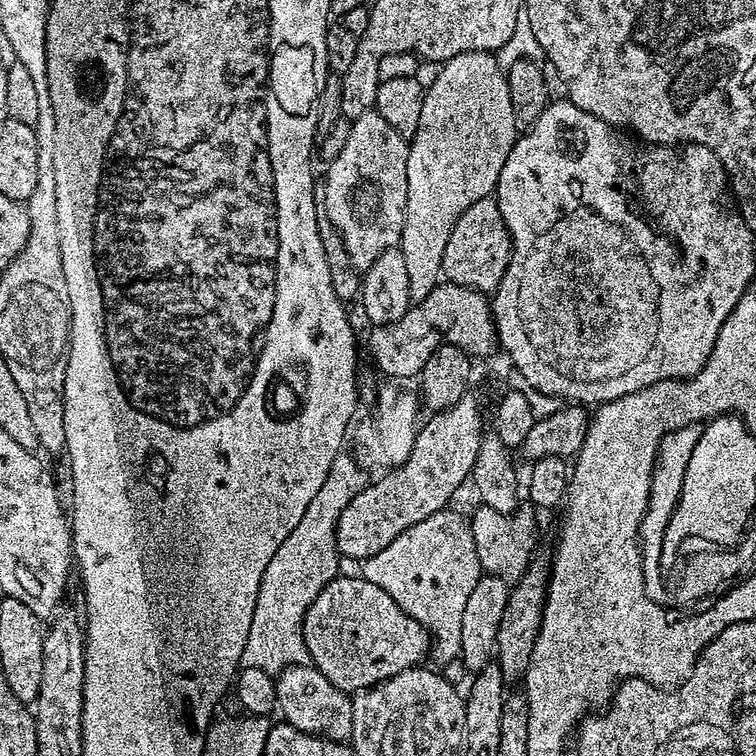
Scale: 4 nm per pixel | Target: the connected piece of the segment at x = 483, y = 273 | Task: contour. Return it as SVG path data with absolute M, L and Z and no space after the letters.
M487 196L474 202L474 206L465 210L462 218L454 222L454 230L450 230L450 239L446 242L446 251L442 253L440 271L447 283L466 286L475 292L492 294L502 282L511 257L512 239L506 230L506 222L495 199Z

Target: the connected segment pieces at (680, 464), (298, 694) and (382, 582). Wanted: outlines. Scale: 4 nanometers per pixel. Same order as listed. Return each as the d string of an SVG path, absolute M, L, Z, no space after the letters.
M687 424L673 432L667 432L660 444L656 455L656 465L652 471L650 482L650 498L648 509L640 523L640 555L644 557L644 589L655 604L664 604L664 580L660 566L660 555L662 554L662 540L666 534L667 524L670 522L671 514L675 510L679 500L679 494L683 486L683 475L686 474L687 462L694 451L695 443L698 442L701 425Z
M311 663L299 664L287 668L275 677L276 706L283 723L294 726L306 734L314 734L318 738L348 742L352 739L354 730L354 710L352 696L338 690L326 674L313 668Z
M452 511L430 514L430 518L398 534L386 550L378 550L362 564L366 579L374 586L382 586L402 611L428 629L433 640L431 655L436 655L440 662L455 660L460 655L462 613L482 575L469 517Z

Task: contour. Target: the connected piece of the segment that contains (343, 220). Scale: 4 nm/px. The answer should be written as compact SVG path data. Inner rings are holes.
M370 111L362 114L356 120L352 121L350 126L350 138L346 138L346 146L342 146L338 158L334 158L328 165L328 177L324 180L324 196L322 192L322 212L326 217L327 223L333 224L338 230L338 234L342 238L342 242L346 246L346 254L350 254L350 262L357 270L365 270L374 262L374 258L378 258L378 254L382 254L382 250L397 247L400 243L400 235L402 234L402 226L404 225L404 215L406 214L406 158L408 157L409 141L402 134L398 134L398 130L394 130L394 126L390 126L390 122L386 122L386 118L382 118L382 114L376 111Z

